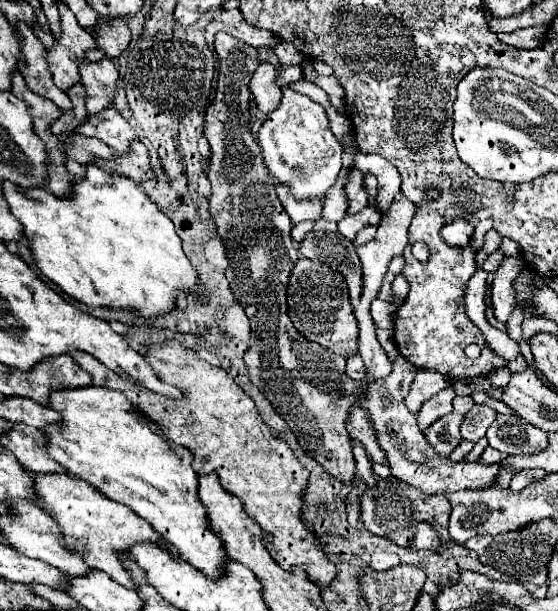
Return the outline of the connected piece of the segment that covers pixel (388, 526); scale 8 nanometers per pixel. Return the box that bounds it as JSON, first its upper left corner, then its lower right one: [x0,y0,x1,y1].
[360,478,452,548]

